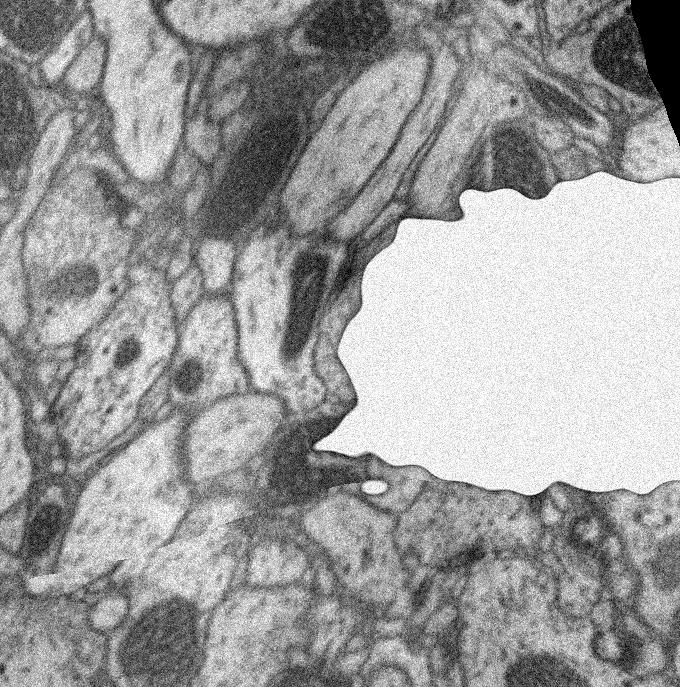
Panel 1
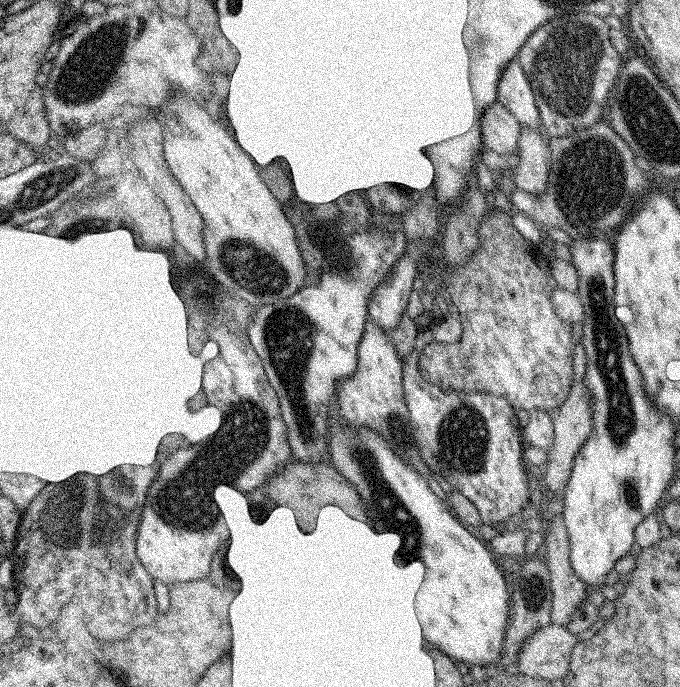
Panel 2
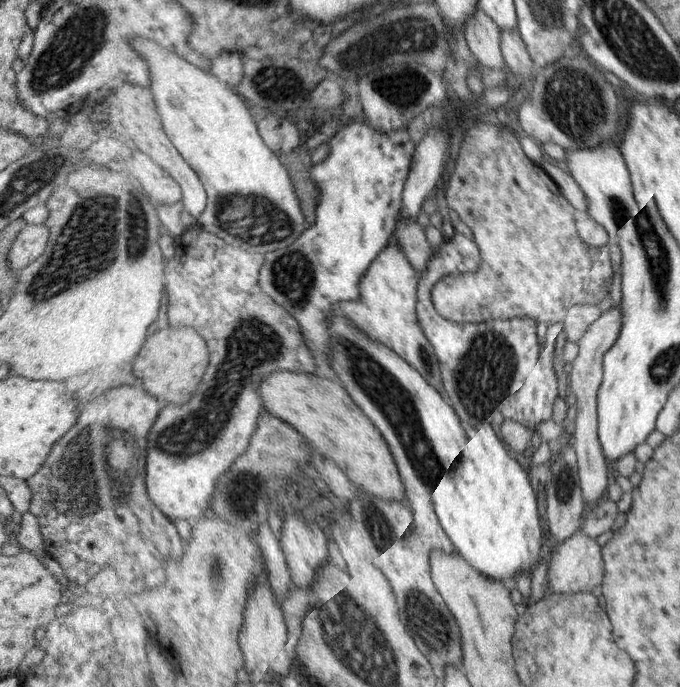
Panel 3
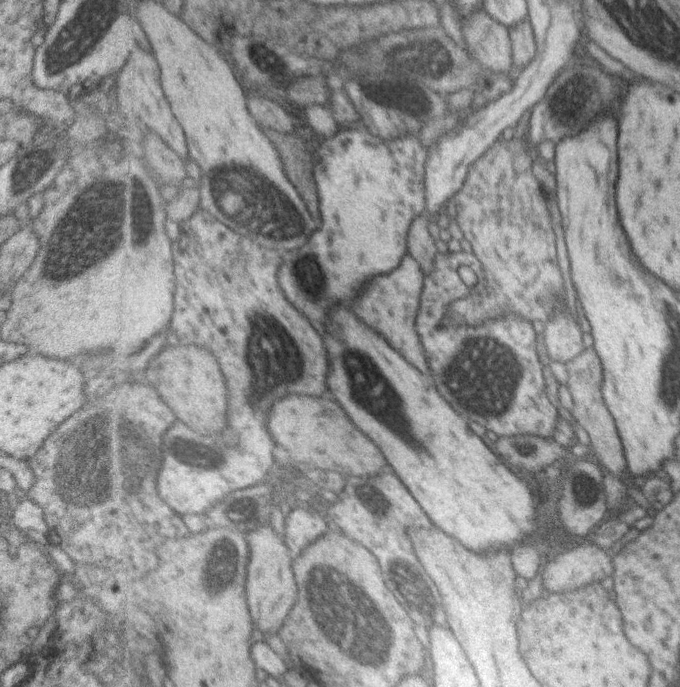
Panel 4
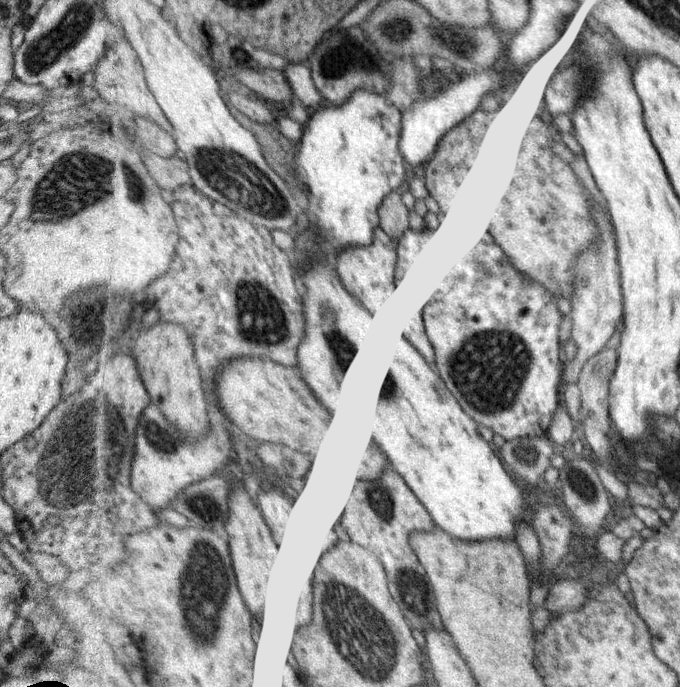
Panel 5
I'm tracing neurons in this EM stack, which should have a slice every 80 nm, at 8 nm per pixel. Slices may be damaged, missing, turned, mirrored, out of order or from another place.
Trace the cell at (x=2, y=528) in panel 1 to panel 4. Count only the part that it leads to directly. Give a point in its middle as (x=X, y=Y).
(x=585, y=374)

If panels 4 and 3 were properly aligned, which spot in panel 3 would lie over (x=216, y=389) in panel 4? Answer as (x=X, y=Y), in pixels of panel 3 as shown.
(x=194, y=370)

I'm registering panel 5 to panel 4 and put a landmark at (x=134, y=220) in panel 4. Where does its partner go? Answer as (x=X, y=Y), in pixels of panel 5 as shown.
(x=123, y=189)

